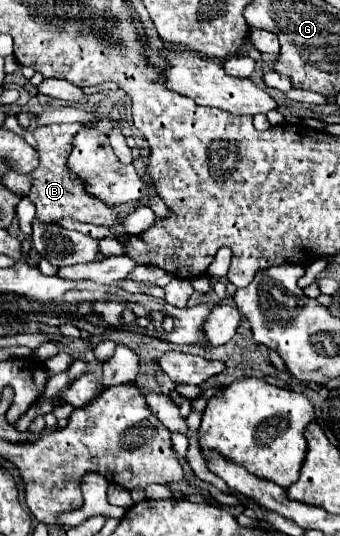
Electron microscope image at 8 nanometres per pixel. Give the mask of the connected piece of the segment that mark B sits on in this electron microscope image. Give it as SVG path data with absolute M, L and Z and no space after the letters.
M61 123L61 125L45 125L45 127L37 127L33 131L35 139L37 139L37 153L39 153L39 167L31 173L33 177L33 187L29 191L29 199L35 203L37 207L37 217L45 223L55 223L63 217L71 217L77 219L81 223L93 223L93 225L113 225L117 213L113 211L113 207L109 205L101 205L99 201L93 201L93 197L89 197L81 185L77 185L77 177L73 177L67 169L65 169L65 157L69 157L69 149L73 143L75 133L81 127L95 127L95 125L83 125L83 123Z

